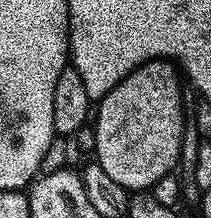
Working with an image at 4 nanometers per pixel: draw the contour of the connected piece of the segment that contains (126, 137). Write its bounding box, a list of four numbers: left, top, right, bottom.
[92,59,187,193]

